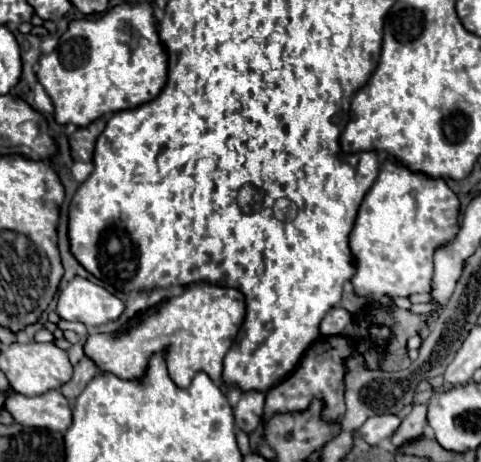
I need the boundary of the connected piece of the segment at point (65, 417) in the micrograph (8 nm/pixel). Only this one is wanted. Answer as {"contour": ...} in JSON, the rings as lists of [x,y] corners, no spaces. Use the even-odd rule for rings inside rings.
{"contour":[[[51,390],[33,398],[13,394],[7,398],[5,408],[13,414],[13,420],[23,426],[47,428],[55,432],[71,426],[71,404],[59,390]]]}

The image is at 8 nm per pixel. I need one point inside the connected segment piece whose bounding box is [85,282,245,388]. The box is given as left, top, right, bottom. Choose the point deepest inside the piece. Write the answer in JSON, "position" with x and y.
{"position":[198,326]}

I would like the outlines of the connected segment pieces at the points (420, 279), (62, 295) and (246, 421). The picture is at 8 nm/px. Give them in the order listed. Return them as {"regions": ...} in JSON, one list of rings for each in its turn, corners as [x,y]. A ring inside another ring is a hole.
{"regions":[[[[385,160],[375,184],[363,198],[355,228],[351,232],[351,252],[357,258],[357,272],[351,278],[355,292],[381,304],[391,304],[391,298],[395,296],[429,292],[433,276],[433,252],[441,244],[449,242],[457,230],[459,200],[443,178],[429,178],[427,174],[419,174],[397,164],[395,160]]],[[[73,278],[65,290],[59,292],[57,314],[69,322],[83,322],[85,326],[101,326],[117,320],[125,310],[125,302],[103,286]]],[[[257,390],[243,392],[239,404],[235,406],[237,428],[243,428],[247,434],[253,432],[261,424],[263,404],[265,404],[265,392],[257,392]]]]}

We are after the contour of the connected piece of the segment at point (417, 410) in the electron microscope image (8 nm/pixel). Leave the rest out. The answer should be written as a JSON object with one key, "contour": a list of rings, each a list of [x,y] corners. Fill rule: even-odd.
{"contour":[[[421,404],[421,406],[415,406],[411,410],[411,414],[407,414],[401,422],[401,426],[397,428],[397,432],[393,434],[393,444],[395,446],[401,446],[401,444],[407,444],[409,440],[415,440],[423,434],[423,426],[427,424],[427,408]]]}

